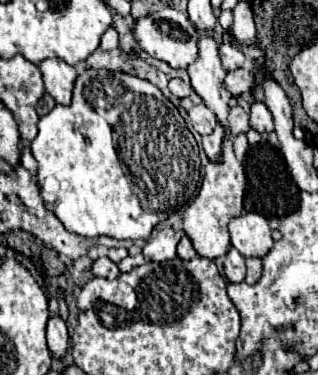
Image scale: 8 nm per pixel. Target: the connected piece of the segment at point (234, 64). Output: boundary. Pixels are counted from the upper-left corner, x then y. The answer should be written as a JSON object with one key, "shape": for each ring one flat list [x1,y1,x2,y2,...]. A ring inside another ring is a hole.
{"shape":[[222,43,220,45,220,57,222,57,222,65,224,65,226,71,234,71,234,69,240,69,240,67,250,67,244,53,238,47,234,47,232,43]]}

